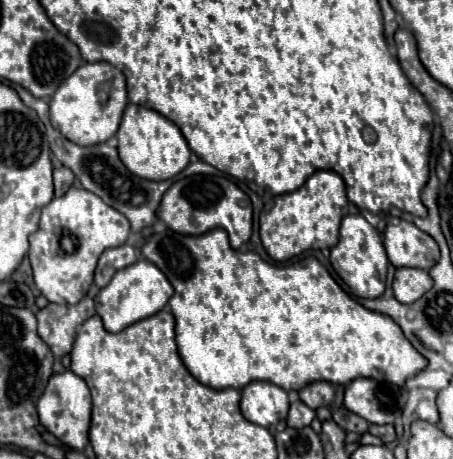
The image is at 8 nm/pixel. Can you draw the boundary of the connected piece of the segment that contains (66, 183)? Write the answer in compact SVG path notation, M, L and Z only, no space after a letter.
M64 166L58 168L58 170L54 170L54 194L56 196L62 196L72 186L72 182L74 182L72 170L68 170Z

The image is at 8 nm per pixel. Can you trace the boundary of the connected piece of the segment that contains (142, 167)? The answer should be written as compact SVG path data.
M128 104L118 128L118 154L122 164L146 180L168 180L182 172L190 162L190 148L176 124L152 108Z

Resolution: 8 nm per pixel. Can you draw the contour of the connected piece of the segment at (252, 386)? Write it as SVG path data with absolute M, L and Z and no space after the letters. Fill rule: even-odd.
M250 382L242 388L240 410L246 420L258 426L276 426L288 418L288 394L270 382Z

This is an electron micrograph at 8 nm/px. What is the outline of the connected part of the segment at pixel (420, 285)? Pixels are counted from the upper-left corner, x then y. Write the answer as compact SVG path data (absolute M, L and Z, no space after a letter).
M398 268L392 290L394 298L402 304L414 304L432 288L432 278L426 270L420 268Z

